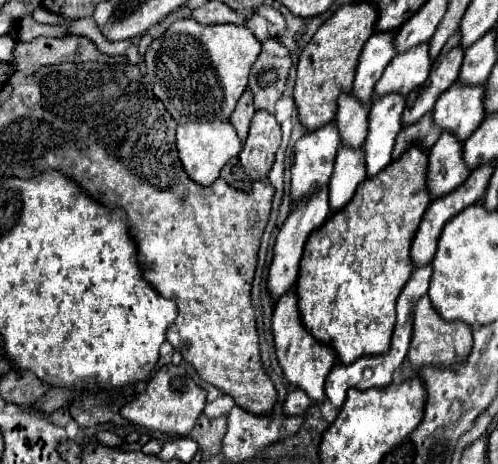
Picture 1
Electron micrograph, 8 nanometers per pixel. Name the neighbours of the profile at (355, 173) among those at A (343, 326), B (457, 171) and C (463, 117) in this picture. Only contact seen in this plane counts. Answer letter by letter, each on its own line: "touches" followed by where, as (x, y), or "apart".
A: touches (351, 196)
B: apart
C: apart

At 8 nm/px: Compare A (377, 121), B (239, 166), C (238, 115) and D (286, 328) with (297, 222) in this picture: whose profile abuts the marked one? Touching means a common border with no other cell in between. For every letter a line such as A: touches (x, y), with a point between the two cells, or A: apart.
A: apart
B: apart
C: apart
D: touches (285, 292)

